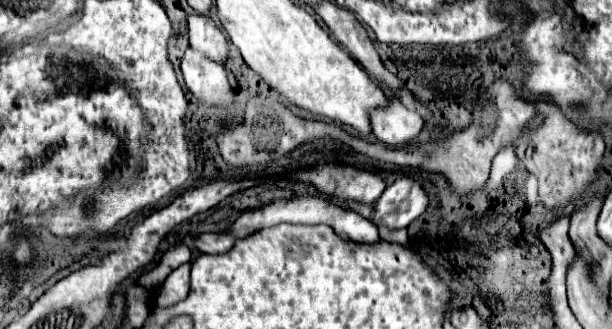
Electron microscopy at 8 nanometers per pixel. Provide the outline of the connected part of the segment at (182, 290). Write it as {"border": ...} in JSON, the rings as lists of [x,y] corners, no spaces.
{"border":[[[184,263],[176,271],[172,271],[164,281],[164,285],[158,289],[156,305],[168,307],[182,301],[188,295],[188,289],[190,289],[188,283],[190,283],[190,263]]]}

